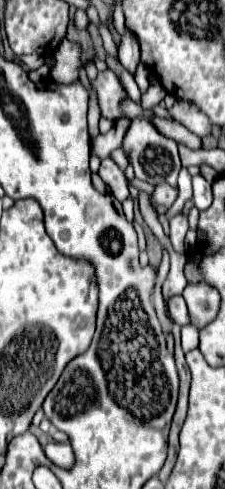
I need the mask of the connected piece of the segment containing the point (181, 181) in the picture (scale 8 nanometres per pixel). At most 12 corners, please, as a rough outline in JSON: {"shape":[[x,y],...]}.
{"shape":[[184,168],[178,176],[178,200],[168,210],[176,216],[180,206],[192,198],[192,176]]}

